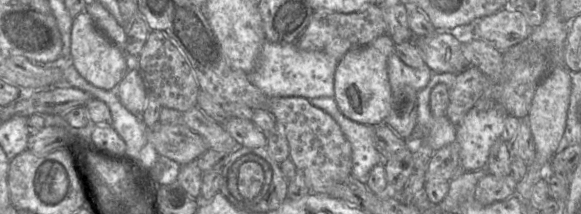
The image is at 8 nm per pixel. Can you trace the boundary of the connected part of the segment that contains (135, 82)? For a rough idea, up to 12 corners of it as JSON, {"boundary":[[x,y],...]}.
{"boundary":[[139,70],[128,71],[116,88],[123,106],[141,116],[147,90]]}

